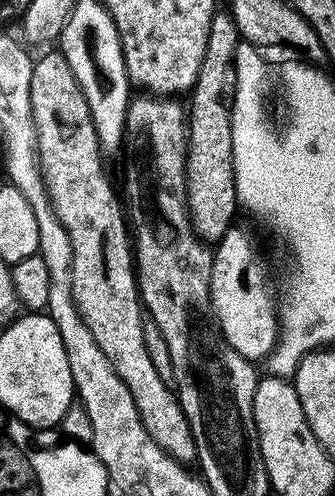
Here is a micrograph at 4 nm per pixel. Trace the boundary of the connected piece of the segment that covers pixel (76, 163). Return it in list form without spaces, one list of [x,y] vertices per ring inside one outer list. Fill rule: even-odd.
[[[59,50],[34,59],[31,110],[37,135],[37,161],[41,164],[45,188],[63,230],[67,230],[71,238],[71,288],[79,314],[95,342],[99,342],[99,350],[107,354],[107,362],[115,366],[115,374],[127,382],[151,438],[175,459],[196,461],[197,447],[187,414],[183,414],[183,406],[177,401],[170,381],[155,370],[147,355],[147,345],[143,343],[143,305],[123,200],[105,173],[107,164],[101,155],[87,99],[67,58]]]

